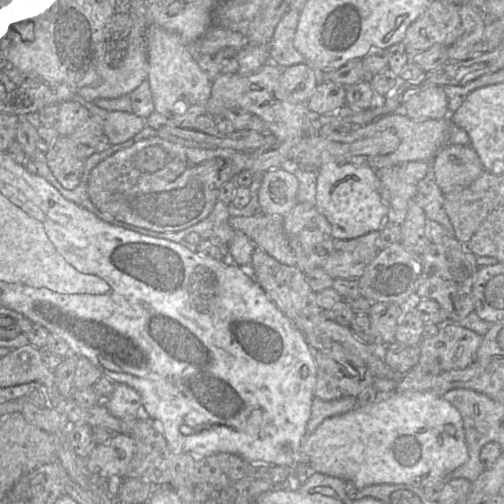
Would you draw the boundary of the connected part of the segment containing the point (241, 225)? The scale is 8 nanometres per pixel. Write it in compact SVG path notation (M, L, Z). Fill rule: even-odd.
M262 212L251 217L232 215L228 223L235 231L246 234L255 248L265 251L281 264L296 265L296 257L283 228L283 216Z

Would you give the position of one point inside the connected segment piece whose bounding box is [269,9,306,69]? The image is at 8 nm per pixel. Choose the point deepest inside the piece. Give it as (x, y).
(283, 54)

